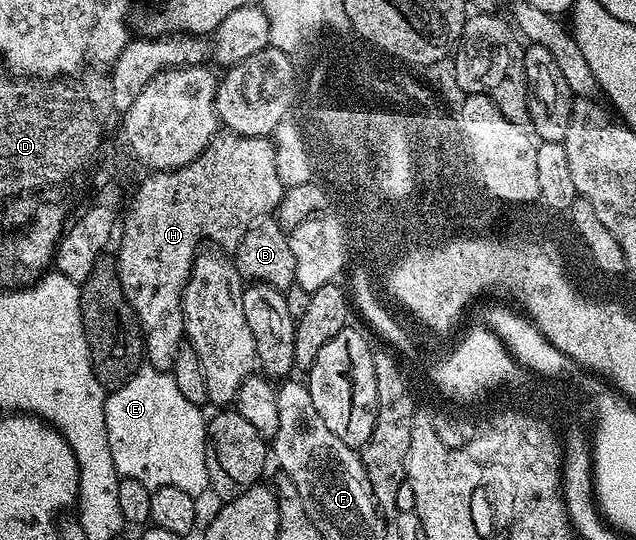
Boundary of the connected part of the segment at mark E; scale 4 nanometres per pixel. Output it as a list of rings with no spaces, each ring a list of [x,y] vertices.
[[[140,366],[105,398],[105,433],[120,477],[141,481],[149,489],[176,487],[202,496],[209,484],[205,465],[207,419],[201,412],[201,407],[178,389],[170,370]]]

